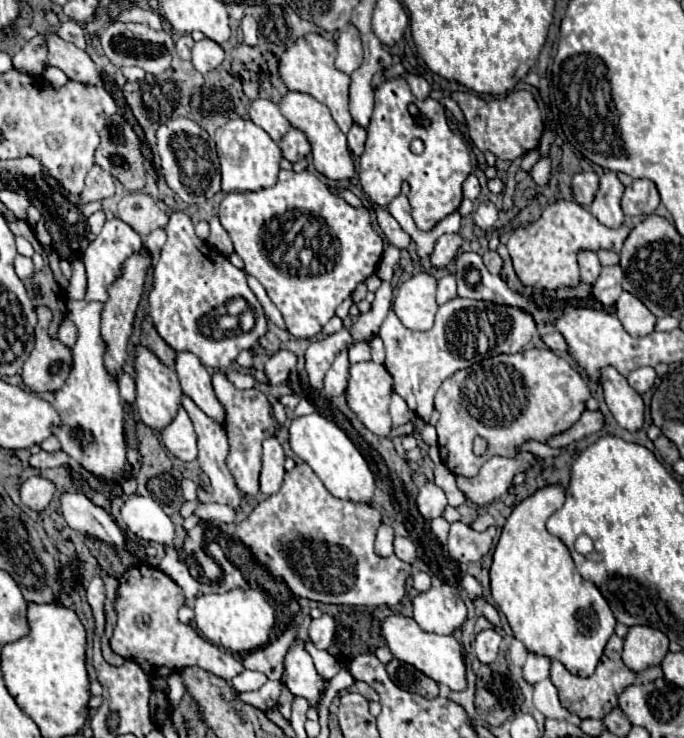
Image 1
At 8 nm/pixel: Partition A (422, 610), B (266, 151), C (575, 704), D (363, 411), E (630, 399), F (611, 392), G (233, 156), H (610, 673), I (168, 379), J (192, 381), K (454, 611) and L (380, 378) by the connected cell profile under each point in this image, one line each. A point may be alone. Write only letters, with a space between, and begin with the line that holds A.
A K
B G
C H
D L
E F
I
J

